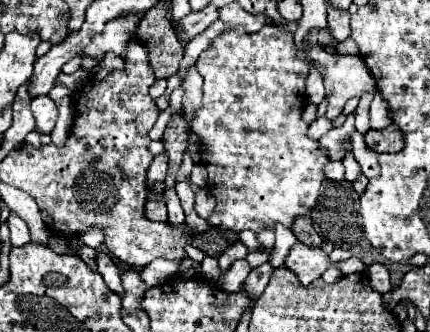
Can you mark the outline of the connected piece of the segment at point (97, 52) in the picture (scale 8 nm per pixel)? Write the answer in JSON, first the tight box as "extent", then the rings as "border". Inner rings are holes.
{"extent":[84,16,138,60],"border":[[[132,16],[132,18],[116,18],[112,22],[108,22],[108,26],[104,28],[104,32],[98,34],[92,40],[92,44],[84,48],[84,54],[100,60],[108,50],[112,50],[118,56],[124,56],[126,42],[136,32],[136,26],[138,26],[138,16]]]}

